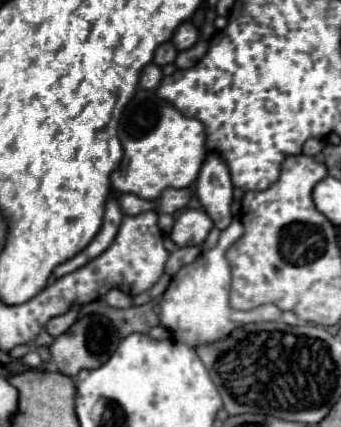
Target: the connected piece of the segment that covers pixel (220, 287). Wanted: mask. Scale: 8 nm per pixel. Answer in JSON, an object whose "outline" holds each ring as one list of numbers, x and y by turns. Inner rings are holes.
{"outline":[[234,217,234,221,220,233,220,241,216,247,206,249,194,263,182,267,170,281,168,289,160,301,160,323,172,331,174,339,196,347,198,343,210,343,216,339,224,339,230,331,246,323,260,323,260,321,278,321,282,311,274,305,260,305,252,311,238,311,230,307,230,263,226,259,226,251,242,237,244,227]]}

